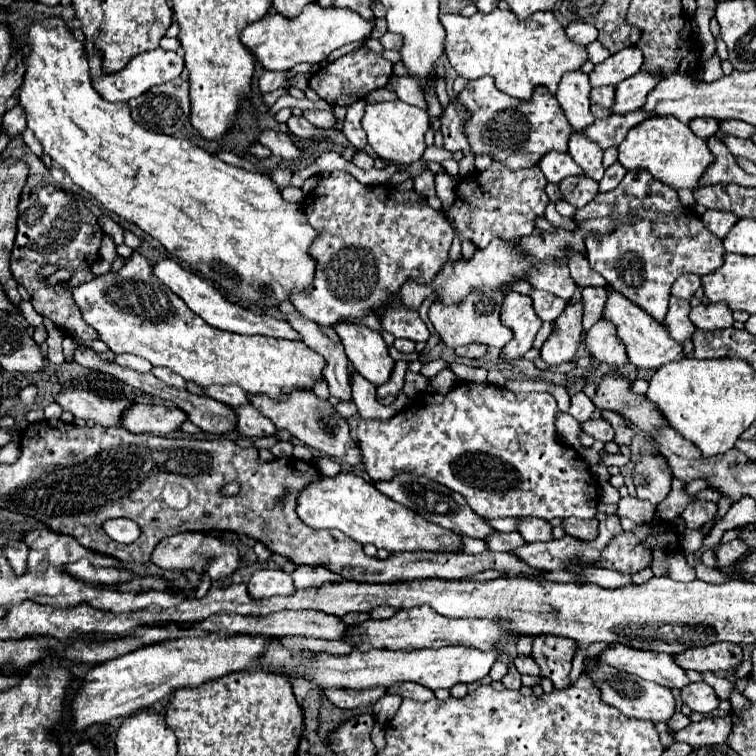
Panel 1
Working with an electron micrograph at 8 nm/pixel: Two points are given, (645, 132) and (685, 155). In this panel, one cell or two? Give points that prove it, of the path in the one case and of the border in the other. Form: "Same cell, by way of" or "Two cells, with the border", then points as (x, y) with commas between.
Same cell, by way of (645, 142)

